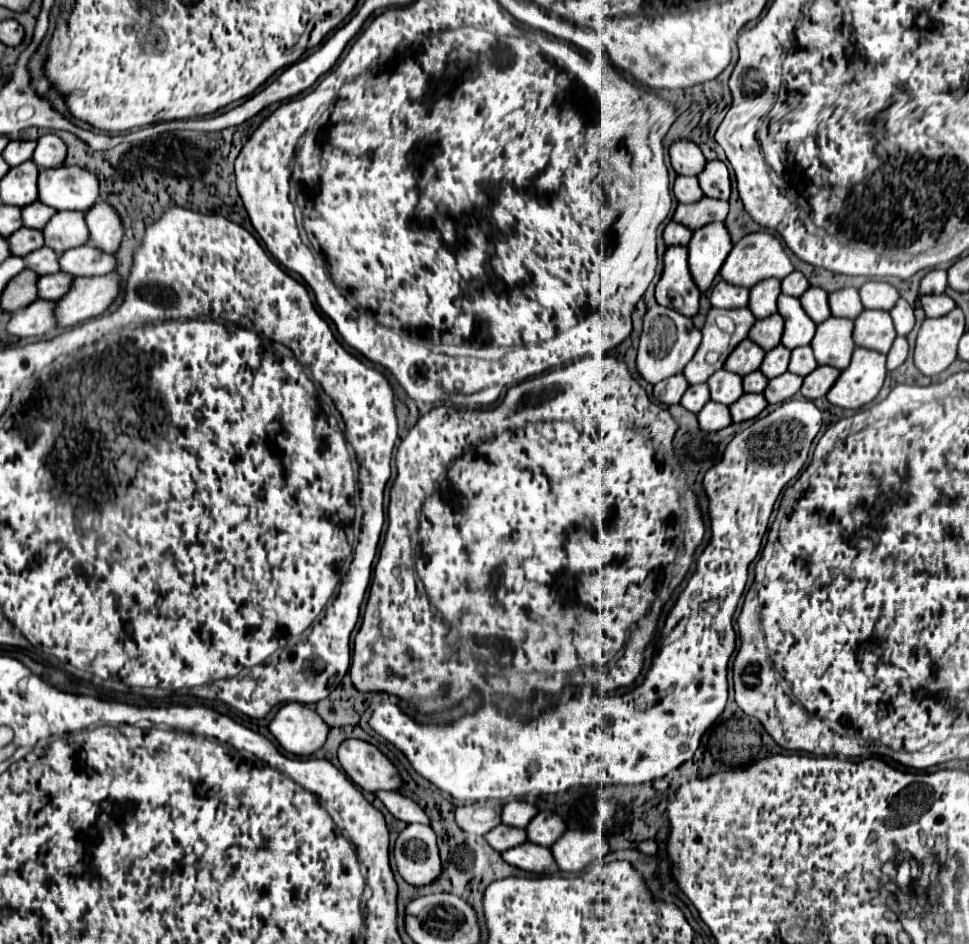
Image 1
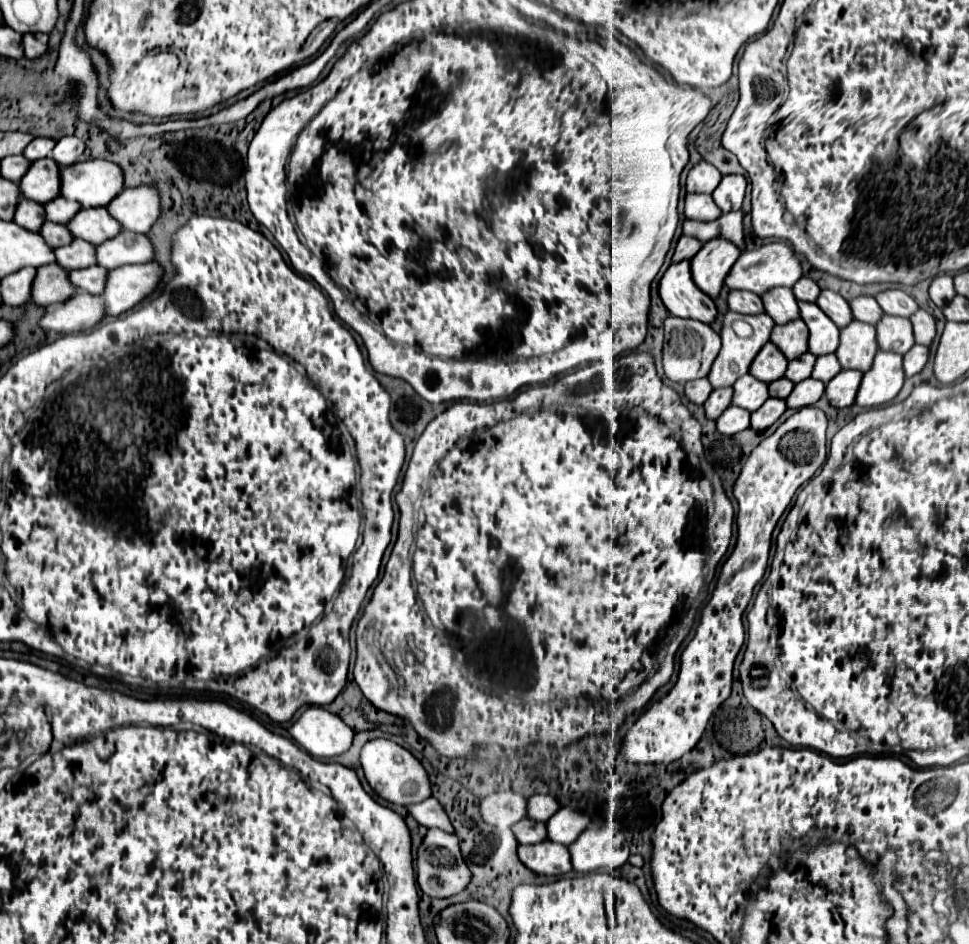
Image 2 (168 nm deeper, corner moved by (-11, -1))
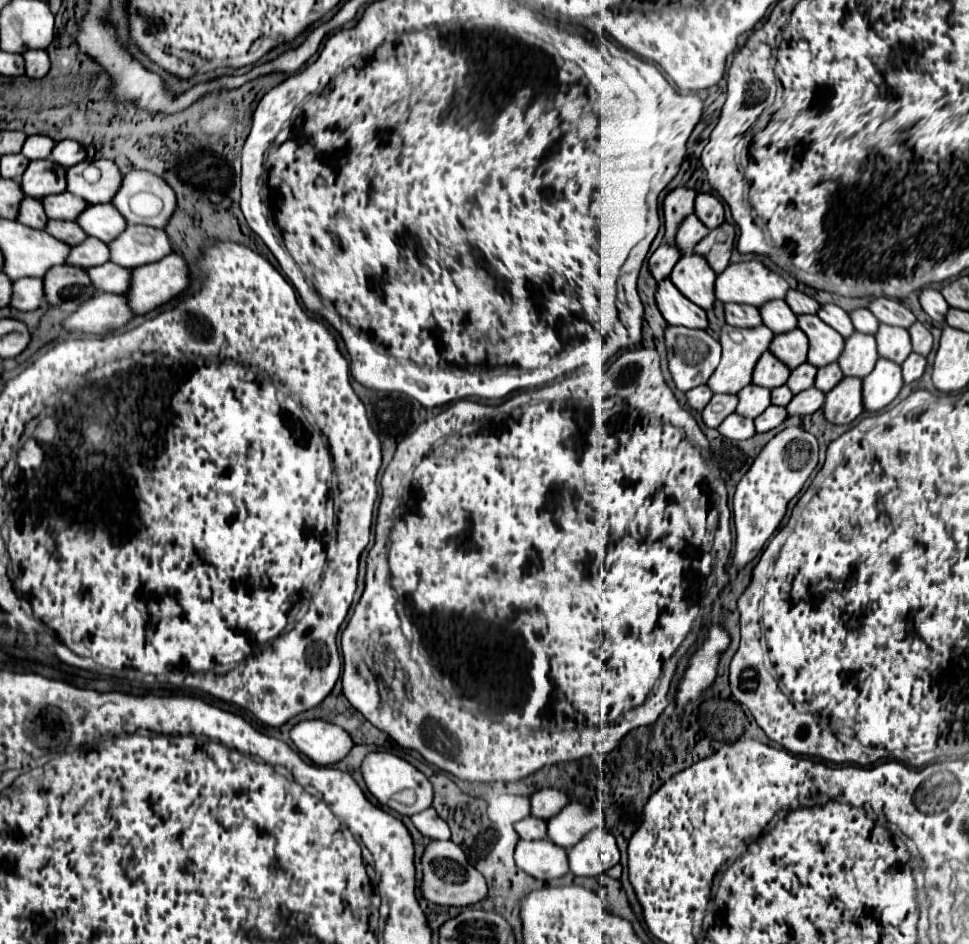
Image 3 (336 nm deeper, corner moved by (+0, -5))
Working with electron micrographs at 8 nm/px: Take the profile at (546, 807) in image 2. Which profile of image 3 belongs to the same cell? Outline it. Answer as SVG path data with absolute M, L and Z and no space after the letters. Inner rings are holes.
M539 789L537 793L531 795L531 815L541 817L541 819L551 819L555 817L565 805L569 803L569 797L561 789Z

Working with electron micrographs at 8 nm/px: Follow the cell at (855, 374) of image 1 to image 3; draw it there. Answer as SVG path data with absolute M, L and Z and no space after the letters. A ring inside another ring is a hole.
M879 359L871 375L863 379L863 405L869 413L877 413L887 407L901 391L903 377L901 365L889 359Z

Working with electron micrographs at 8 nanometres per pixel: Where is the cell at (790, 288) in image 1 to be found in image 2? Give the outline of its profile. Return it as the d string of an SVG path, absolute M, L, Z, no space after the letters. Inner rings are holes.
M802 277L802 279L792 287L792 291L794 291L794 295L796 295L798 301L810 301L810 303L814 303L814 301L818 299L820 287L818 287L812 279Z

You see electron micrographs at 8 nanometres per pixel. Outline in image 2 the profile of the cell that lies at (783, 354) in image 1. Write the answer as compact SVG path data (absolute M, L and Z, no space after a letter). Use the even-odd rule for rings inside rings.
M806 353L794 361L788 363L788 369L786 369L786 379L790 379L792 383L798 383L802 379L808 379L810 373L812 373L812 367L814 367L814 361L816 357L812 353Z

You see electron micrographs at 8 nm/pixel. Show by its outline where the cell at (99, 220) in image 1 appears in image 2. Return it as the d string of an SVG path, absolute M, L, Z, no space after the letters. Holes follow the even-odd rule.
M148 185L124 189L108 203L108 213L120 223L122 231L148 233L160 215L158 191Z

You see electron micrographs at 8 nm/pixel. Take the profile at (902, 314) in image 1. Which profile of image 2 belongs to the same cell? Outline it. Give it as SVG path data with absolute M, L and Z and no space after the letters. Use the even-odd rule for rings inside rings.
M918 309L914 313L914 317L910 317L910 323L914 327L914 339L920 345L930 345L934 335L936 335L936 325L934 325L934 317L930 313L926 313L924 309Z

